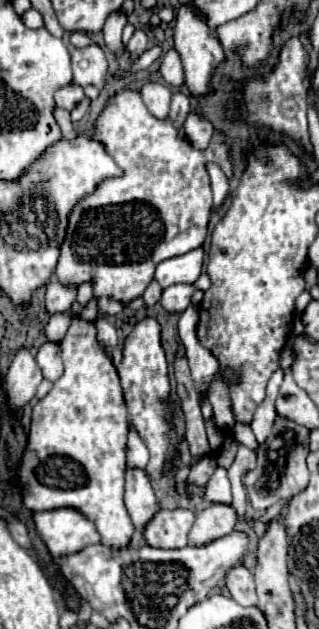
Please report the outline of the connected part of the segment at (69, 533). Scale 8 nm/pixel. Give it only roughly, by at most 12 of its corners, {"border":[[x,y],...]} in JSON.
{"border":[[71,508],[33,514],[53,558],[99,542],[91,520]]}

